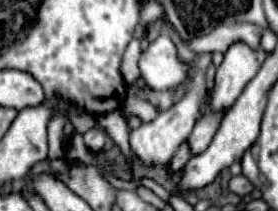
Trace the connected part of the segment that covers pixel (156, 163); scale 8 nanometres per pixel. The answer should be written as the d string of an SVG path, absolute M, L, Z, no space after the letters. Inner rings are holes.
M212 53L200 55L196 65L196 77L192 81L192 85L186 89L186 95L182 97L182 101L178 101L174 107L160 111L158 117L150 123L142 123L138 129L134 129L130 133L130 149L132 153L148 167L166 167L170 163L170 159L174 157L174 153L178 151L178 147L188 139L188 135L192 133L192 127L198 119L198 109L200 109L200 101L204 97L204 71L210 66Z

